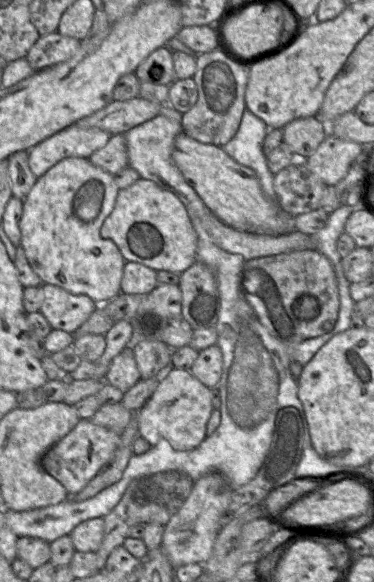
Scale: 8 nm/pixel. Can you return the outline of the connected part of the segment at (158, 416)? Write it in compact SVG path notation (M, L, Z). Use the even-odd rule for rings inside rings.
M172 368L167 374L162 374L156 390L136 412L138 435L152 446L165 439L175 450L191 450L206 438L206 426L213 410L210 388L193 376L190 370Z

